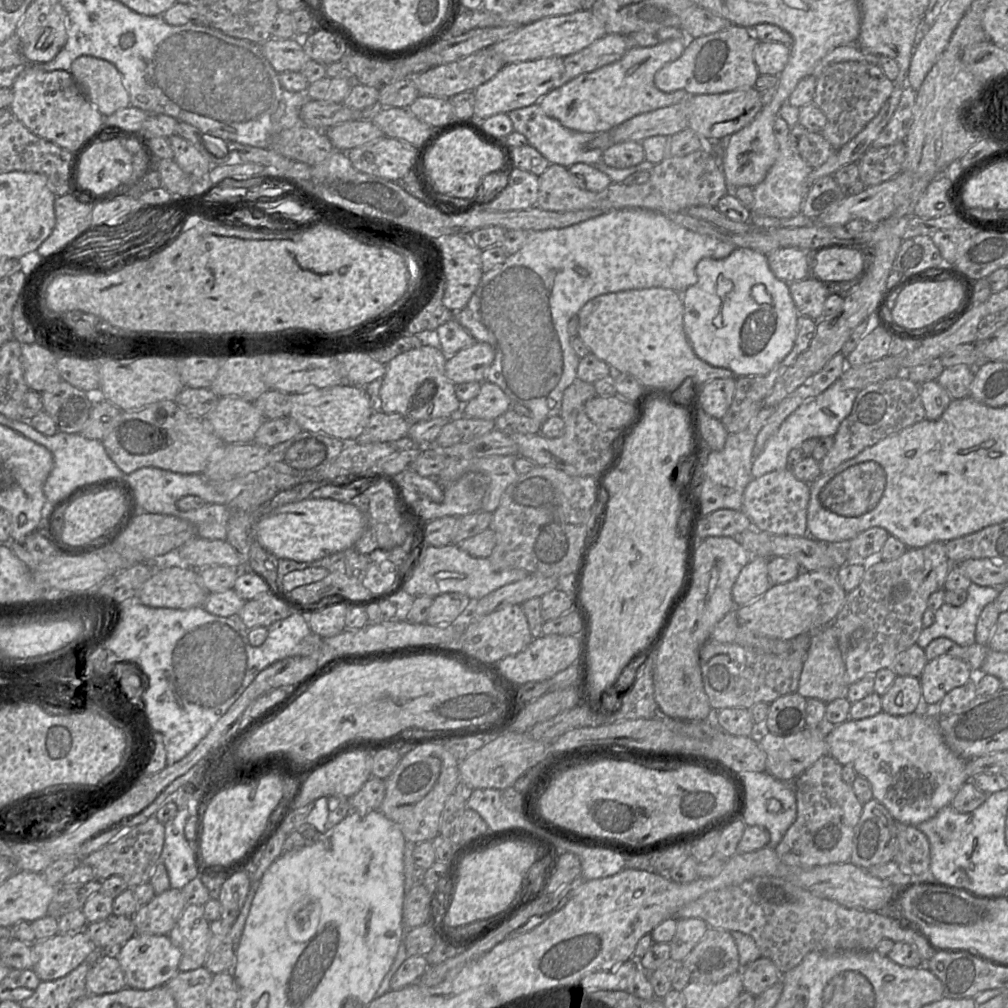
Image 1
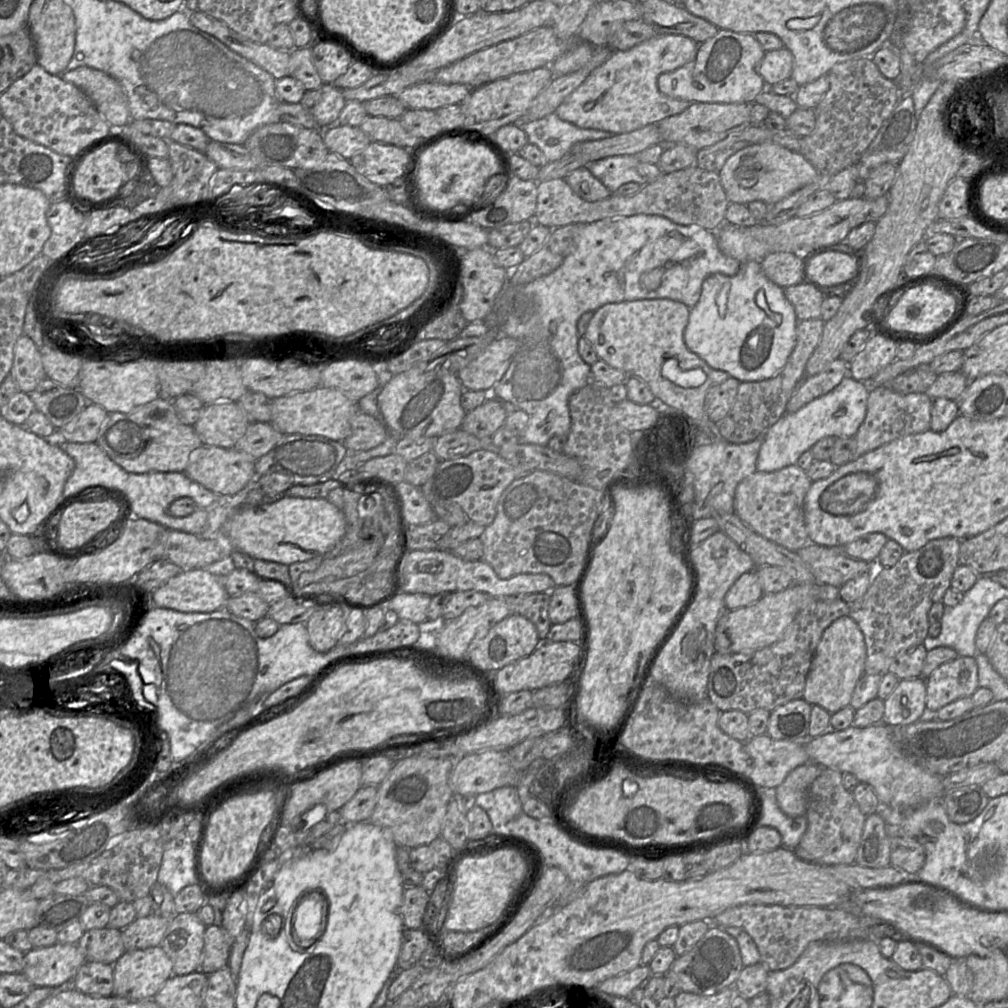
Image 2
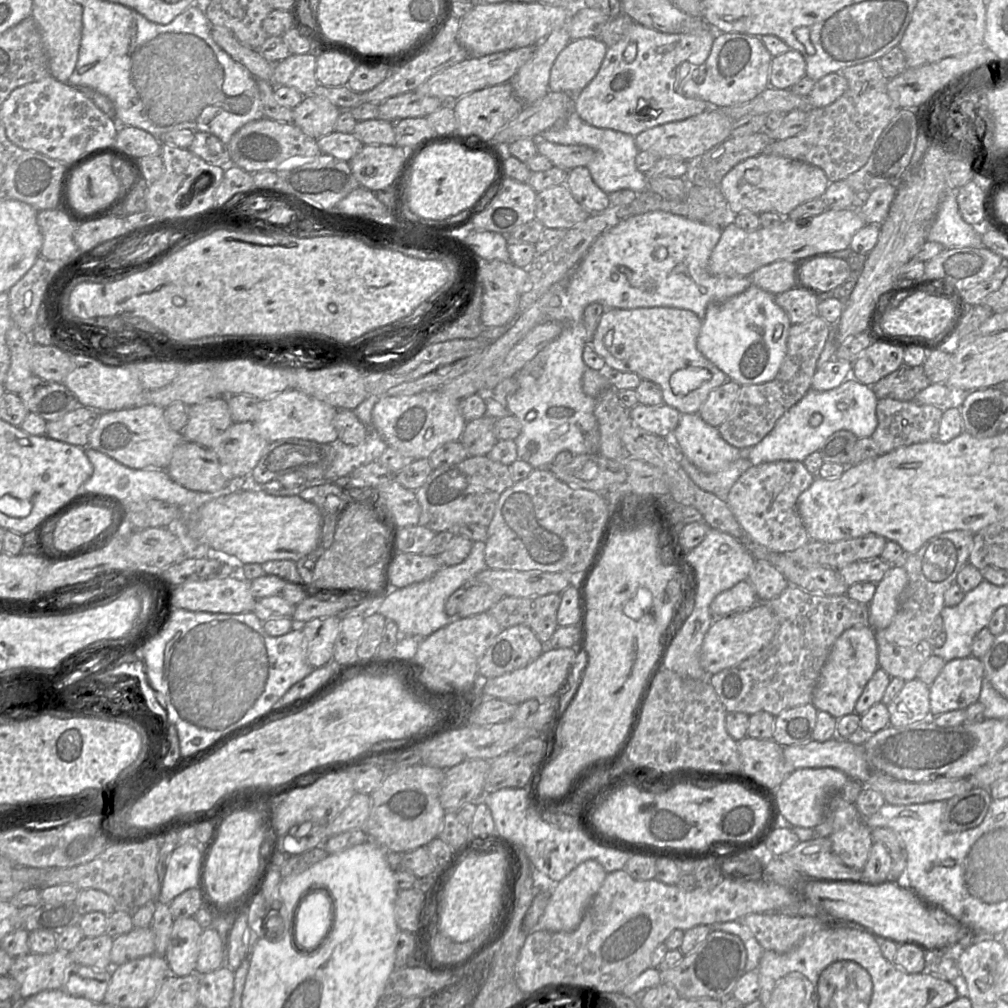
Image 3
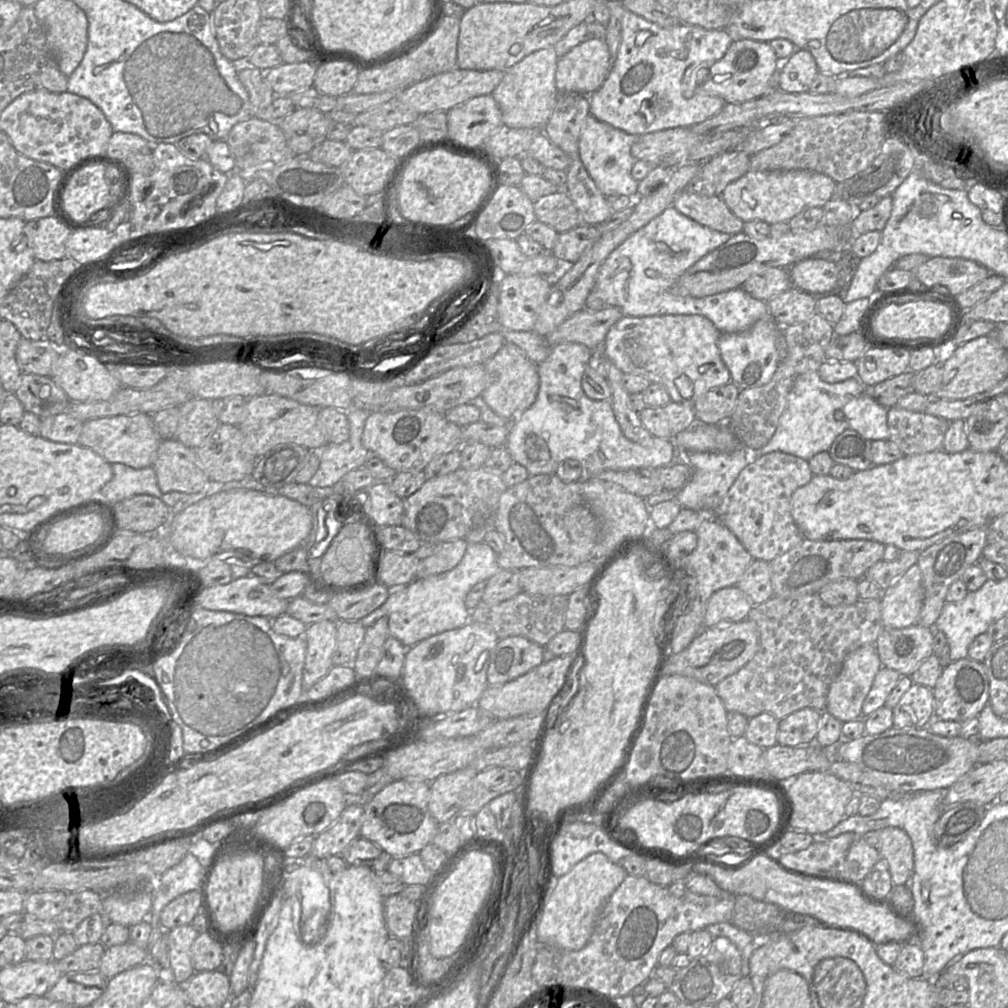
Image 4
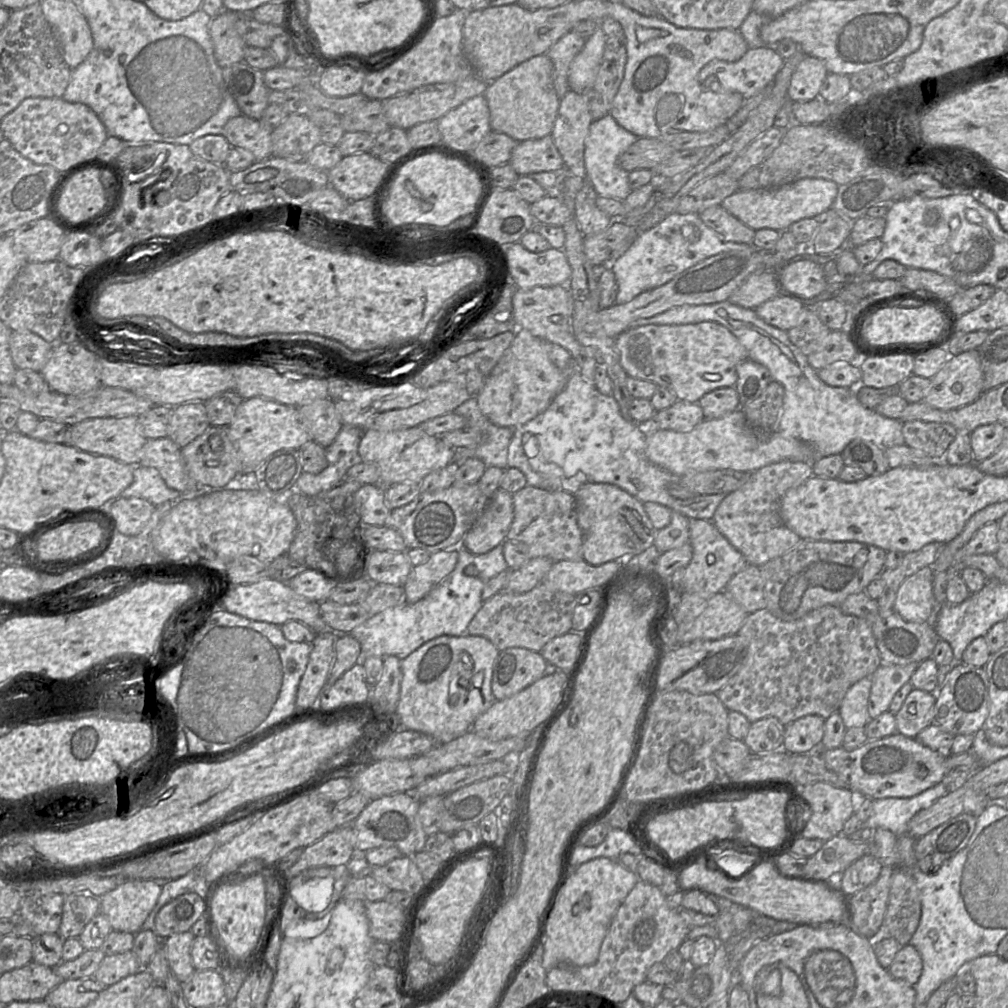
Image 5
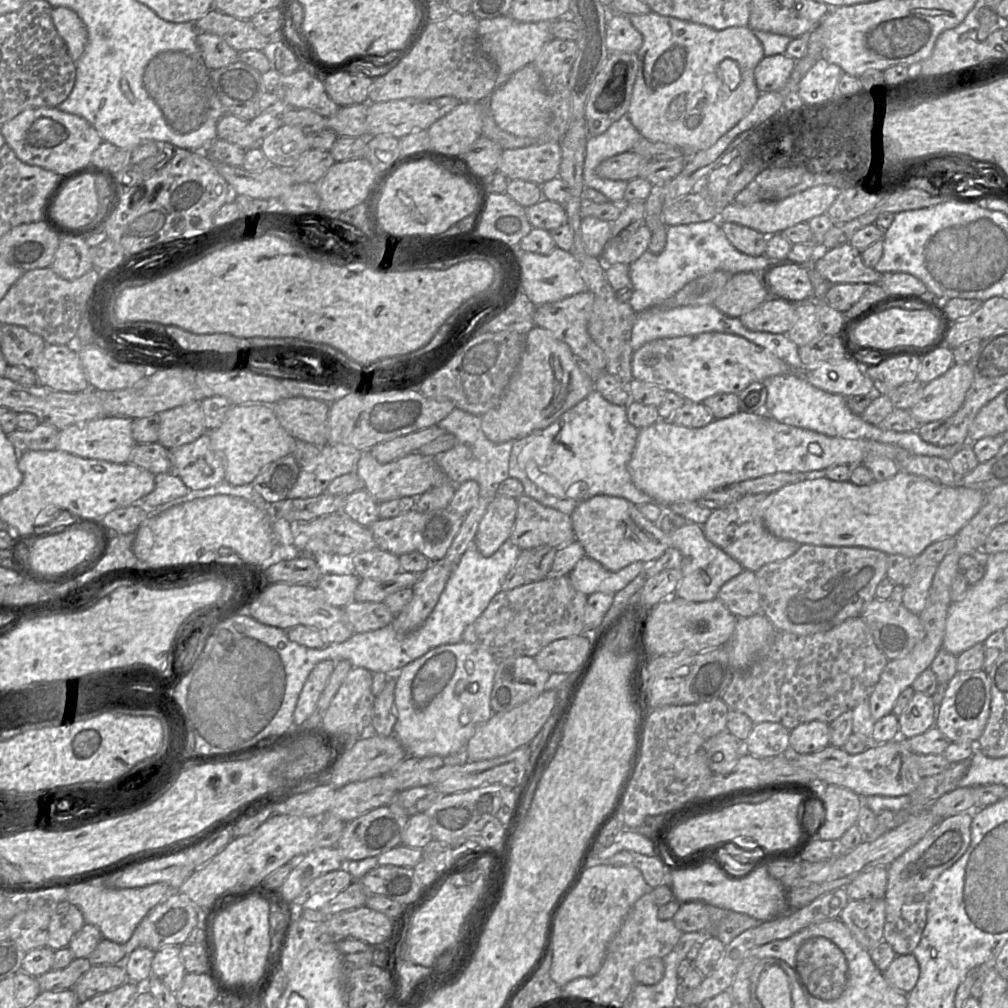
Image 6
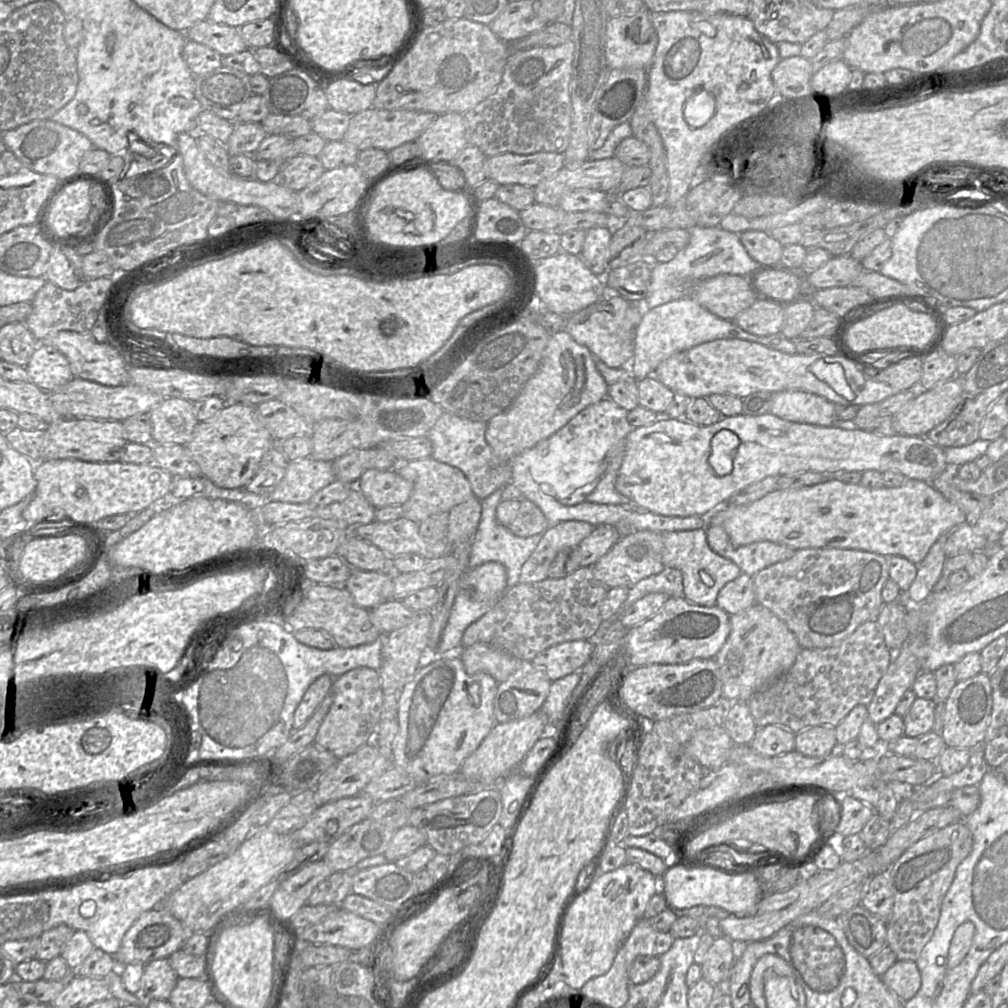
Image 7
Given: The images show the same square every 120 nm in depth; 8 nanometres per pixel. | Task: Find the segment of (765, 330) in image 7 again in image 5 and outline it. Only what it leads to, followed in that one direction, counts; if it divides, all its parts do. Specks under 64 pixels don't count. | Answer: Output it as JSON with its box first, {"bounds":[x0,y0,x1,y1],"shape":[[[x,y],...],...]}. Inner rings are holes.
{"bounds":[755,295,809,331],"shape":[[[777,295],[764,302],[755,312],[767,324],[787,331],[794,327],[803,317],[803,312],[809,308],[804,302]]]}

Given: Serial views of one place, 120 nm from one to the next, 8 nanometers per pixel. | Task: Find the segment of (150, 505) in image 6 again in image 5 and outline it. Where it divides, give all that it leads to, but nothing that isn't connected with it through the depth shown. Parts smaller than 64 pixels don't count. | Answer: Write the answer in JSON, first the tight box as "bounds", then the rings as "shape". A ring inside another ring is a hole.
{"bounds":[119,465,180,506],"shape":[[[136,465],[133,468],[133,482],[119,497],[141,498],[157,506],[179,497],[180,494],[166,485],[156,468]]]}

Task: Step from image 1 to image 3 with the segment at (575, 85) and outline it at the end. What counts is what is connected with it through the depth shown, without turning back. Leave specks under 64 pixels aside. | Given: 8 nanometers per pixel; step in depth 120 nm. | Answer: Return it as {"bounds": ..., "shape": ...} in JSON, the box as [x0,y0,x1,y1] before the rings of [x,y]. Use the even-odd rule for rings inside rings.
{"bounds":[573,23,716,137],"shape":[[[633,23],[625,36],[607,49],[597,75],[580,92],[573,96],[573,110],[587,124],[619,131],[635,137],[639,133],[658,125],[680,121],[700,114],[710,108],[708,102],[685,97],[675,90],[678,67],[683,63],[700,66],[707,60],[716,31],[707,30],[702,34],[665,34]]]}

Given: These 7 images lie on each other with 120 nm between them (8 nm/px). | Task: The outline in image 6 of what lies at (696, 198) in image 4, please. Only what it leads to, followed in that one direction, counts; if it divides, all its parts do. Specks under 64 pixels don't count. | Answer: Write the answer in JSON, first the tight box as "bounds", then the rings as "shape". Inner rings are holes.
{"bounds":[720,222,767,256],"shape":[[[720,222],[720,227],[730,243],[740,252],[750,256],[765,254],[767,235],[732,222]]]}

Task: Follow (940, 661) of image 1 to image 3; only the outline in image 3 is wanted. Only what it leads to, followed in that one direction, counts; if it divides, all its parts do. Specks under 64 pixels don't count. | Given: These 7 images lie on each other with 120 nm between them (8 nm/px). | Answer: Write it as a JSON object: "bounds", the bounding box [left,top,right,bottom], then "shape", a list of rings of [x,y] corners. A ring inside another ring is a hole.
{"bounds":[929,656,984,716],"shape":[[[970,656],[947,661],[934,682],[929,686],[930,713],[937,716],[952,710],[966,709],[969,705],[977,702],[983,679],[984,666],[981,658]]]}

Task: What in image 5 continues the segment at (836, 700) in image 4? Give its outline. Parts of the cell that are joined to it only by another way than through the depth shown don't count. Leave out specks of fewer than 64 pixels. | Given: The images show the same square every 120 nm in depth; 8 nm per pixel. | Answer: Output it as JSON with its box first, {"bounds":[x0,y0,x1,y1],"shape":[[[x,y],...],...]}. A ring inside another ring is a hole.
{"bounds":[838,676,871,729],"shape":[[[871,676],[864,677],[853,684],[846,692],[838,712],[847,729],[865,728],[871,719],[868,714],[871,685]]]}

